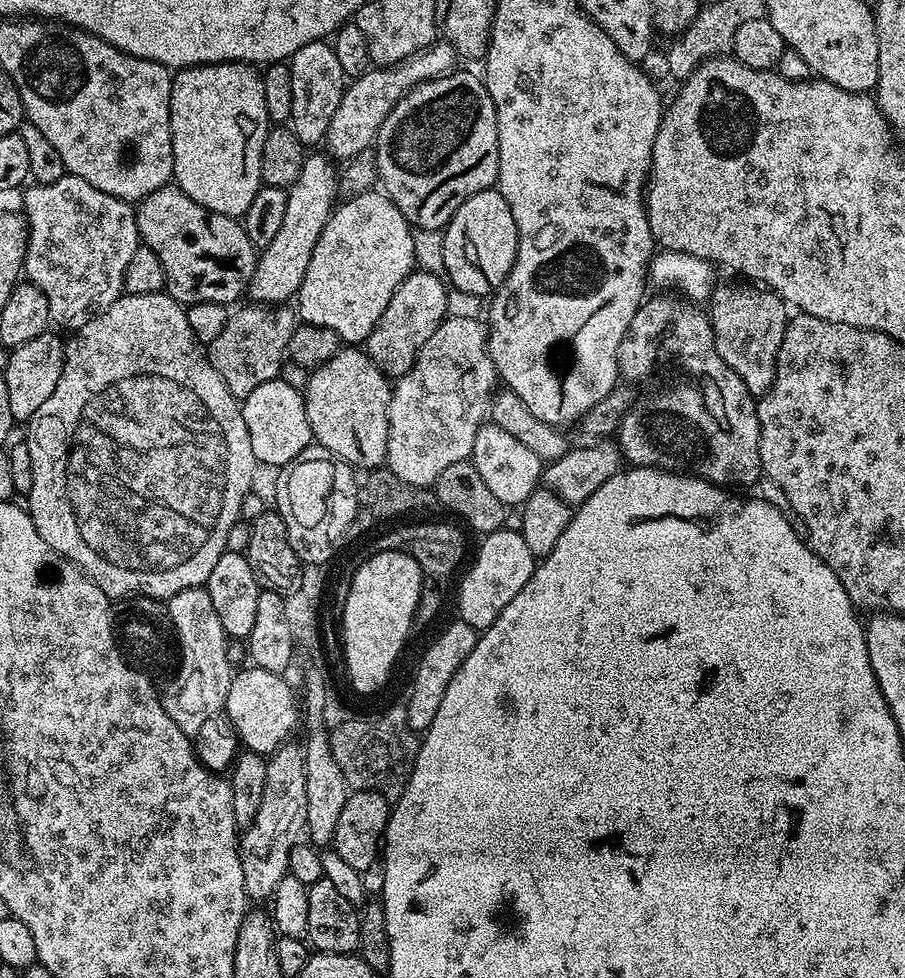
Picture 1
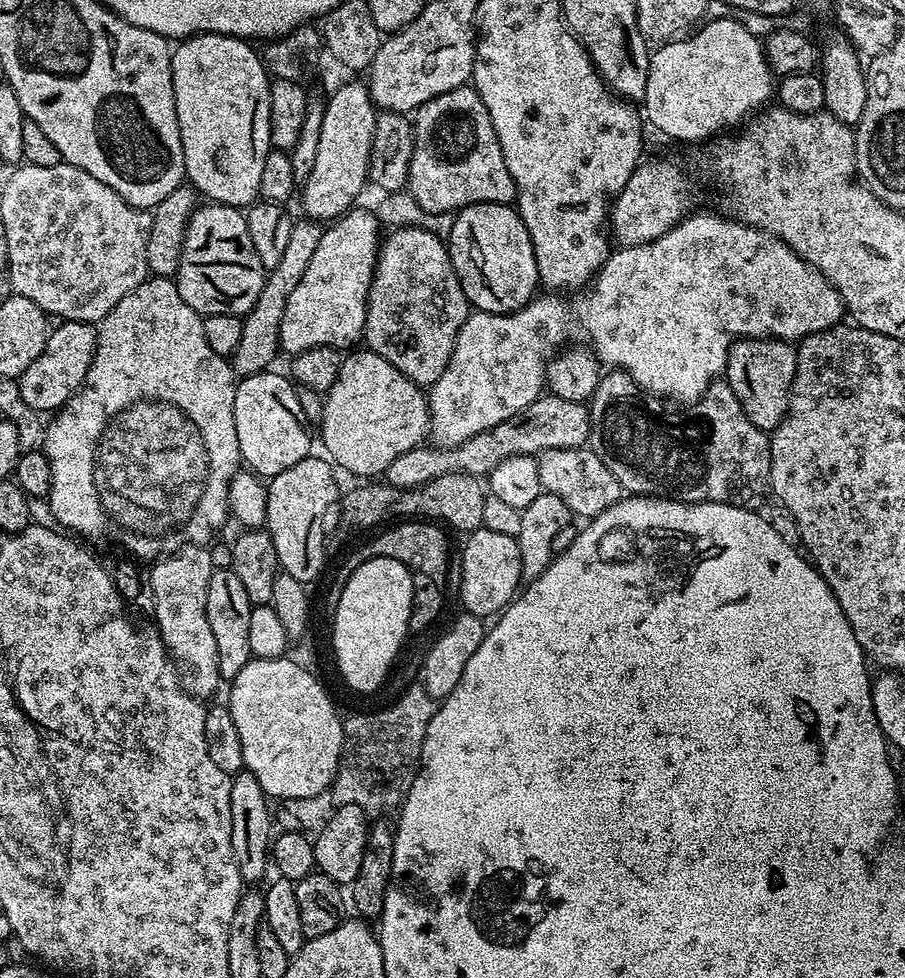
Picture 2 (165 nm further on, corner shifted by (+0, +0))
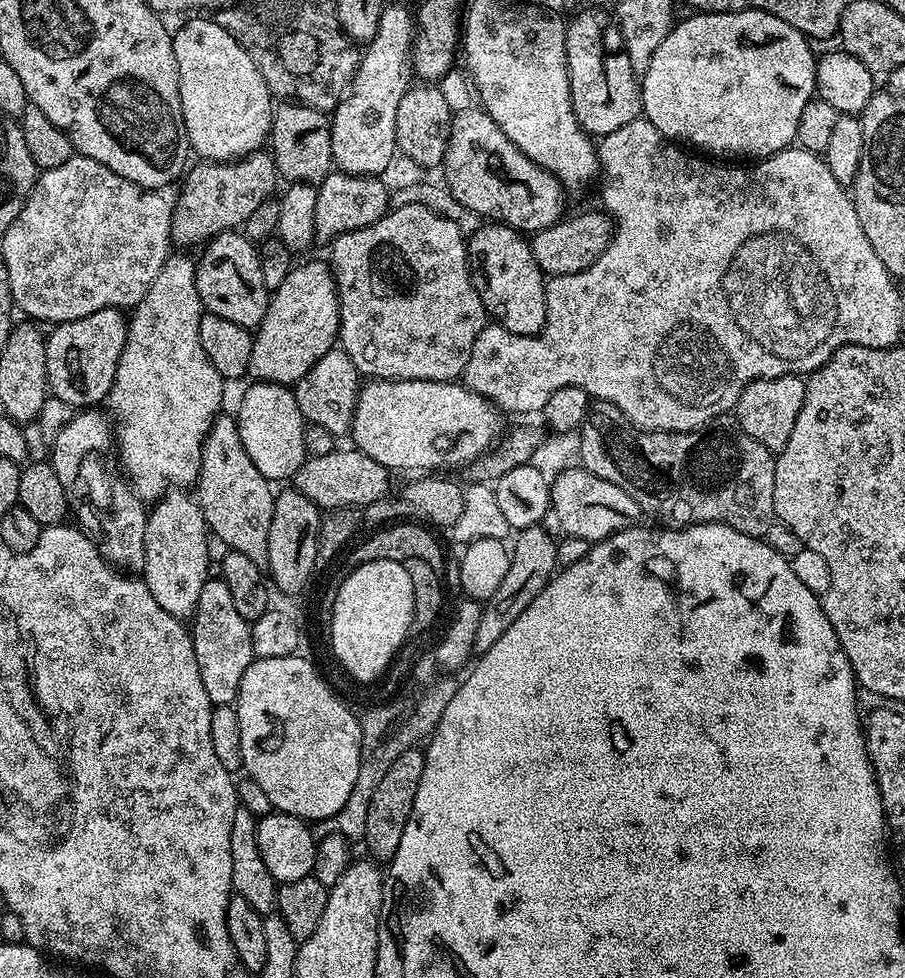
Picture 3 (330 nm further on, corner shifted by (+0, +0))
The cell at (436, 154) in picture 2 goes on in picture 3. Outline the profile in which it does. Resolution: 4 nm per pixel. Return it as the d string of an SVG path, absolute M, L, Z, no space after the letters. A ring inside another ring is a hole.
M483 107L455 113L442 165L443 183L466 206L485 221L505 224L521 234L535 234L556 224L565 215L565 185L538 162L530 162L485 112Z

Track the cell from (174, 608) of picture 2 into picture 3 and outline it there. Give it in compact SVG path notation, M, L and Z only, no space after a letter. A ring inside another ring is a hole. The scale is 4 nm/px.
M169 491L151 505L147 513L145 564L142 567L143 582L150 594L154 594L158 606L182 622L195 612L198 594L202 594L202 586L210 579L210 561L206 550L209 527L205 524L199 503L184 492L187 491Z

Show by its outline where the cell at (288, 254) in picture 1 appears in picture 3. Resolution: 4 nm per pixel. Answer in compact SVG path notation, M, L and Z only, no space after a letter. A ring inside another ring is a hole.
M389 3L384 9L382 18L378 22L378 34L374 34L374 38L369 40L366 47L363 49L360 64L356 67L356 72L352 76L352 82L348 86L348 91L341 98L340 103L332 109L330 113L330 123L332 125L332 133L330 134L330 150L332 151L332 164L335 165L337 169L341 172L349 172L355 176L374 176L379 177L380 172L384 172L392 164L392 159L397 159L398 149L396 146L396 135L394 134L394 118L398 116L398 102L402 102L402 94L406 94L410 87L410 81L408 81L408 76L413 75L412 71L412 41L416 34L416 21L414 19L413 13L411 11L407 12L400 4Z

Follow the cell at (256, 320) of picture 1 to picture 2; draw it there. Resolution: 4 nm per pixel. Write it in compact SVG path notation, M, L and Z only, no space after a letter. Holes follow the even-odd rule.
M300 218L293 223L290 242L286 246L286 254L282 254L282 262L278 262L278 266L274 266L267 273L258 302L254 302L247 316L243 317L242 339L238 342L238 350L234 350L230 357L232 370L237 377L253 376L256 372L273 367L272 359L275 358L276 352L281 351L280 327L282 314L286 314L286 302L290 294L294 294L294 286L302 282L302 274L306 274L306 266L310 258L314 258L314 250L318 250L318 242L323 233L324 228L311 218Z

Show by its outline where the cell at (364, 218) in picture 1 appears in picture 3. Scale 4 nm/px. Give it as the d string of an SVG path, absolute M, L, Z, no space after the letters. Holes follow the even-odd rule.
M308 260L305 264L297 263L290 270L290 274L286 274L282 286L278 286L271 293L266 314L254 330L247 375L261 384L295 386L306 374L306 370L310 370L310 366L314 366L314 362L318 362L322 354L326 354L334 347L339 334L340 303L331 267L320 260Z

